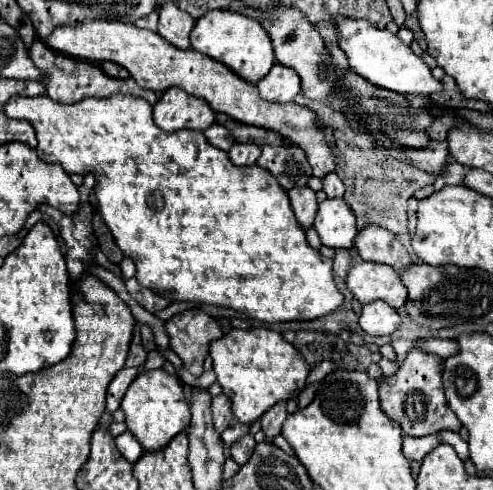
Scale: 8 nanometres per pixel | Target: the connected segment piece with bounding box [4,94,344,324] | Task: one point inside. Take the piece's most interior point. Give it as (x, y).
(199, 229)

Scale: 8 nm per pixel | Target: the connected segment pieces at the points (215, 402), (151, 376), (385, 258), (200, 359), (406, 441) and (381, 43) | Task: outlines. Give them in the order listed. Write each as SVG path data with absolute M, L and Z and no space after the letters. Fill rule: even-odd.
M222 394L220 396L214 396L212 402L210 402L210 410L212 410L212 422L214 422L214 430L218 434L222 434L222 430L226 430L226 426L230 426L232 422L232 414L230 414L230 402L228 398L224 398Z
M144 370L128 386L120 410L126 414L126 426L142 444L144 450L154 452L166 446L176 434L184 432L190 422L190 410L186 404L180 382L164 370Z
M366 226L354 238L354 248L362 260L388 264L394 270L402 270L410 264L406 248L396 240L396 236L382 226Z
M186 310L172 316L166 322L166 332L170 336L170 348L182 358L184 368L194 376L202 374L210 340L222 336L218 324L200 310Z
M422 436L422 438L402 438L402 452L408 460L422 460L430 450L440 444L438 436Z
M336 18L338 26L338 44L346 52L350 60L350 68L360 74L362 78L370 80L376 86L400 92L400 94L422 94L432 96L442 90L442 84L432 76L430 68L418 58L410 46L406 46L398 36L390 34L388 30L378 30L366 20L350 20L350 18Z

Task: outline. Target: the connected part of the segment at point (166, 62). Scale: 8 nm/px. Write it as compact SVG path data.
M88 20L78 26L62 26L56 28L54 34L48 38L48 46L70 54L80 60L90 62L116 62L124 66L130 76L148 90L164 92L170 86L178 86L186 90L188 94L196 98L204 98L214 112L224 112L230 118L252 124L264 130L272 130L280 134L284 140L290 140L290 144L300 146L306 152L306 158L312 166L313 175L322 178L333 172L336 168L334 154L330 146L326 146L326 140L322 138L322 130L314 126L314 112L306 110L304 106L298 106L296 102L268 102L262 100L258 94L256 84L250 84L242 80L238 74L230 72L228 66L198 54L196 50L178 50L170 42L166 42L162 36L150 30L142 30L134 24L122 24L122 22L108 22L108 20Z

